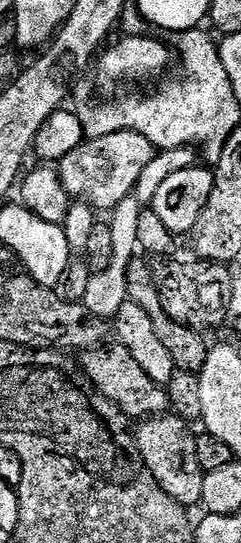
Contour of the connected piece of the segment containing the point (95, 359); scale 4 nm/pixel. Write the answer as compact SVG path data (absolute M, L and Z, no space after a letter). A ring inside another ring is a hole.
M118 345L92 347L91 350L82 352L81 371L85 379L87 375L88 381L86 380L86 382L98 394L106 397L110 403L115 403L117 409L121 409L128 420L142 421L156 415L168 414L169 400L166 390L160 384L154 383L142 371L141 365L137 365L137 361L130 355L129 349Z

